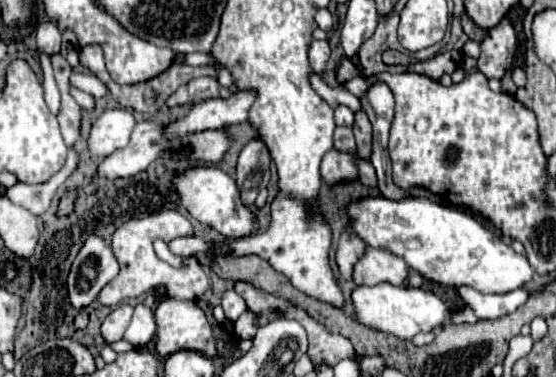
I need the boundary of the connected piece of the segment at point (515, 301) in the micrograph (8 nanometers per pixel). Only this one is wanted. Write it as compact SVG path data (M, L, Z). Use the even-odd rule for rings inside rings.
M468 286L458 288L458 294L466 302L466 306L470 306L474 310L474 314L480 320L506 316L506 314L514 312L516 308L520 308L530 296L530 292L526 288L518 288L508 294L482 294Z

